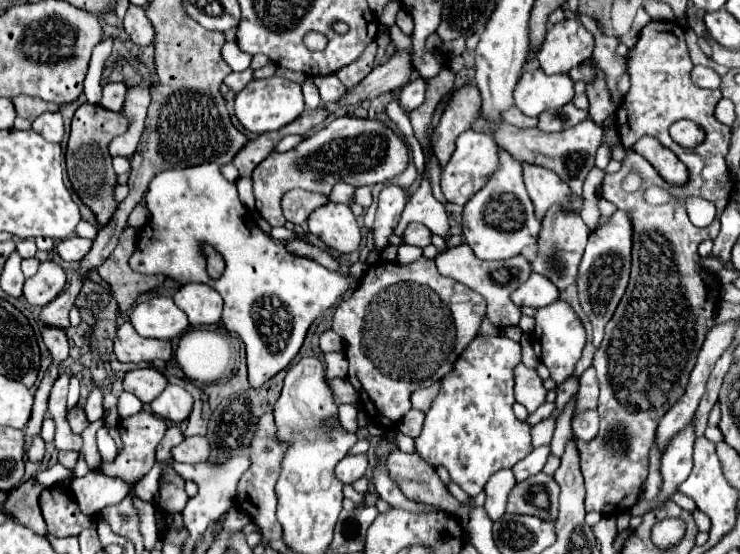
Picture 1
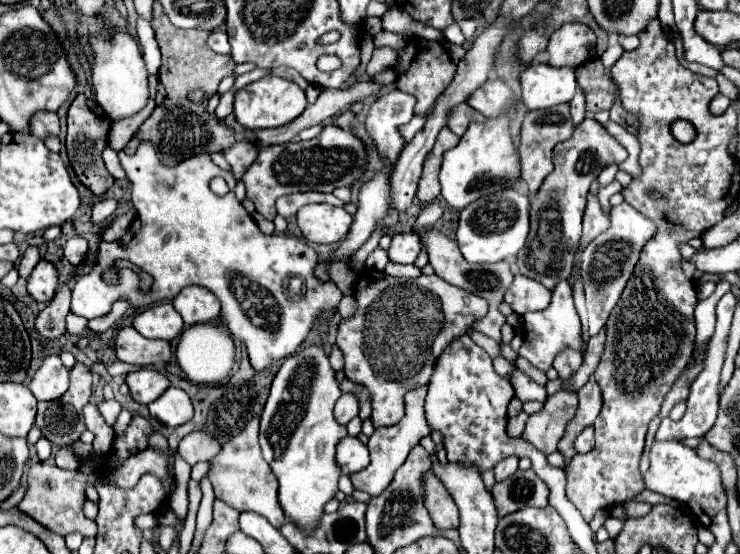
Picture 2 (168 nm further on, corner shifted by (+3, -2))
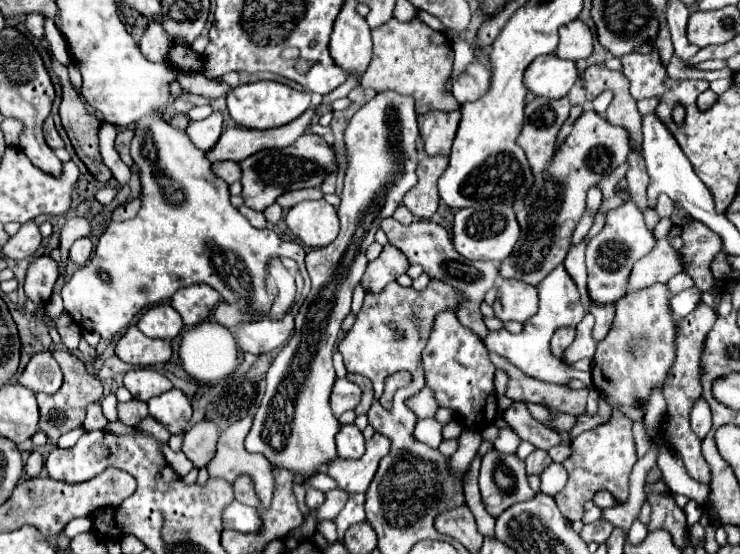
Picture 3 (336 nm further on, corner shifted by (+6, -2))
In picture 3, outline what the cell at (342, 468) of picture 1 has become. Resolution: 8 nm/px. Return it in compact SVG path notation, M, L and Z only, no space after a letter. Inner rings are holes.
M350 424L342 426L342 430L336 434L336 446L340 458L360 458L364 454L364 436L362 432Z

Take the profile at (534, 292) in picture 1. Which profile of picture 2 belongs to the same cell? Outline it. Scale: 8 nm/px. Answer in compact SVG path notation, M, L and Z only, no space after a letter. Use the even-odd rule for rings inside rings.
M517 274L511 288L505 292L505 302L515 310L515 314L523 316L525 312L547 308L551 302L551 290L543 288L543 284L531 278Z

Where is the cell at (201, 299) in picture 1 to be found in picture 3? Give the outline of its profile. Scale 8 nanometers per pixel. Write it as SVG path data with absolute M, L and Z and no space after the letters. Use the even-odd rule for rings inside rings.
M194 284L180 288L170 302L172 308L182 316L184 326L192 328L210 316L214 306L220 302L220 294L206 284Z

